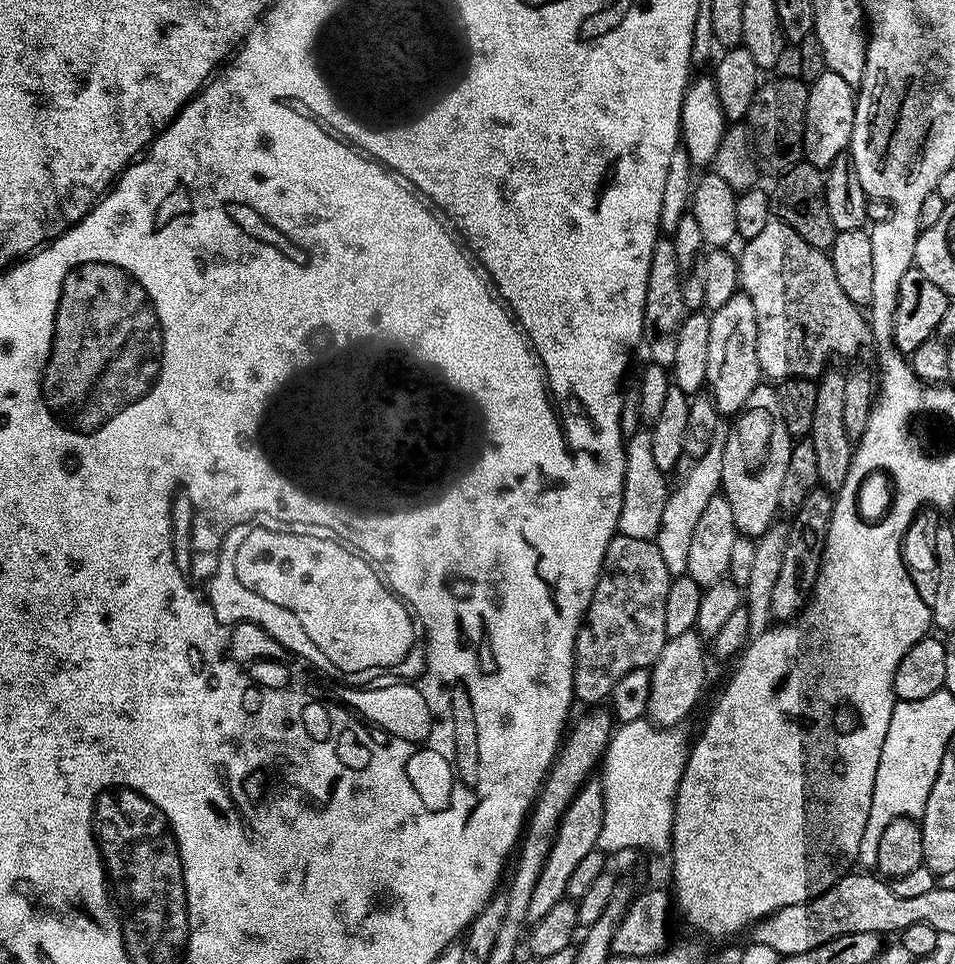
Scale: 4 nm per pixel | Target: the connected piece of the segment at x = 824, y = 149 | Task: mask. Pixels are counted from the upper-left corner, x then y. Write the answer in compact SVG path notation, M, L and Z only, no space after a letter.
M826 70L817 80L811 81L804 115L803 159L815 168L827 170L834 158L845 155L852 142L855 113L856 92L839 74Z

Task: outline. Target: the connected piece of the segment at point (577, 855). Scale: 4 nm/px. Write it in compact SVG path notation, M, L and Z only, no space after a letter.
M589 779L578 790L574 802L562 814L562 822L558 826L558 832L554 838L554 844L550 846L550 854L546 858L546 864L542 866L542 872L538 874L538 882L534 885L534 895L530 897L528 907L528 919L535 922L546 918L550 914L550 909L568 896L568 883L572 871L578 867L578 862L586 858L586 854L597 851L596 843L598 834L602 830L602 810L604 809L604 799L602 798L602 786L599 779Z

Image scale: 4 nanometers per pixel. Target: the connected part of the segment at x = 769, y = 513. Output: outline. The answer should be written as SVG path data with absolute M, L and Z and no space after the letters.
M768 382L756 387L733 420L736 421L726 432L724 441L720 487L726 502L730 502L737 533L755 538L777 519L782 478L786 478L790 466L794 437L786 430L786 422L782 422L782 406L778 406L776 388Z

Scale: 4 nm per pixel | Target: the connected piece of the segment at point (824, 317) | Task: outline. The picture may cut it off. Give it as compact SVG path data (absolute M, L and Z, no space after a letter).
M775 218L743 247L738 252L739 287L754 304L754 318L758 322L758 366L769 381L792 380L796 376L819 377L829 367L831 356L856 356L870 344L869 321L865 313L863 316L860 313L863 311L842 294L827 251L810 246L806 238L798 238L790 226Z

